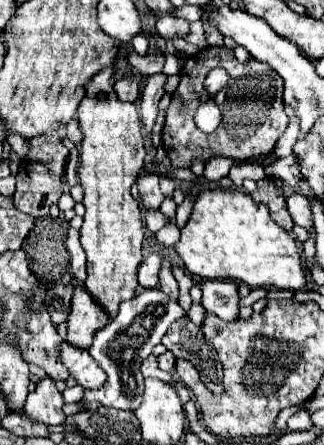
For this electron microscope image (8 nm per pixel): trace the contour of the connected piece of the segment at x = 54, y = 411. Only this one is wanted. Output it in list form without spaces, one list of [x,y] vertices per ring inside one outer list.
[[[44,378],[38,384],[38,388],[28,394],[24,412],[32,422],[42,422],[46,426],[56,426],[56,424],[64,426],[66,414],[62,412],[62,406],[64,406],[64,398],[56,390],[54,380]]]

